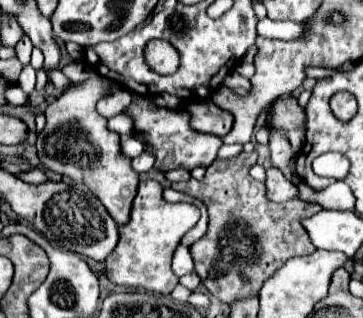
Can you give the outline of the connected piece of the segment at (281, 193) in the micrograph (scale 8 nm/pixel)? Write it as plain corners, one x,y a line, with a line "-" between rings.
267,169
265,171
265,187
267,187
267,199
281,203
281,201
291,201
299,197
297,185
287,181
279,169

